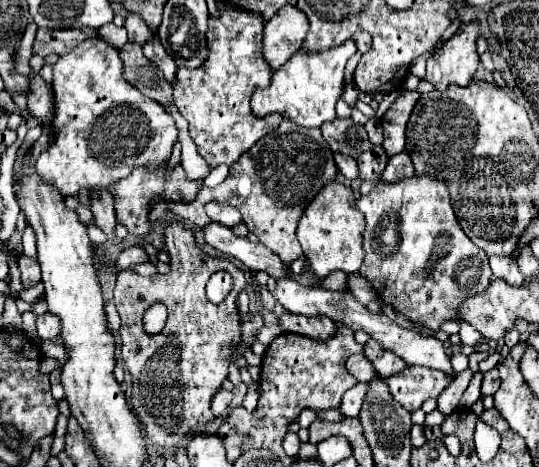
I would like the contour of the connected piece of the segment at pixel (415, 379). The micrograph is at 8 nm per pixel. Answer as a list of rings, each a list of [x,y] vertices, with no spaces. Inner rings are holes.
[[[409,366],[405,372],[391,376],[387,382],[393,398],[407,412],[413,412],[419,410],[427,398],[437,398],[439,392],[451,382],[451,378],[431,368]]]

